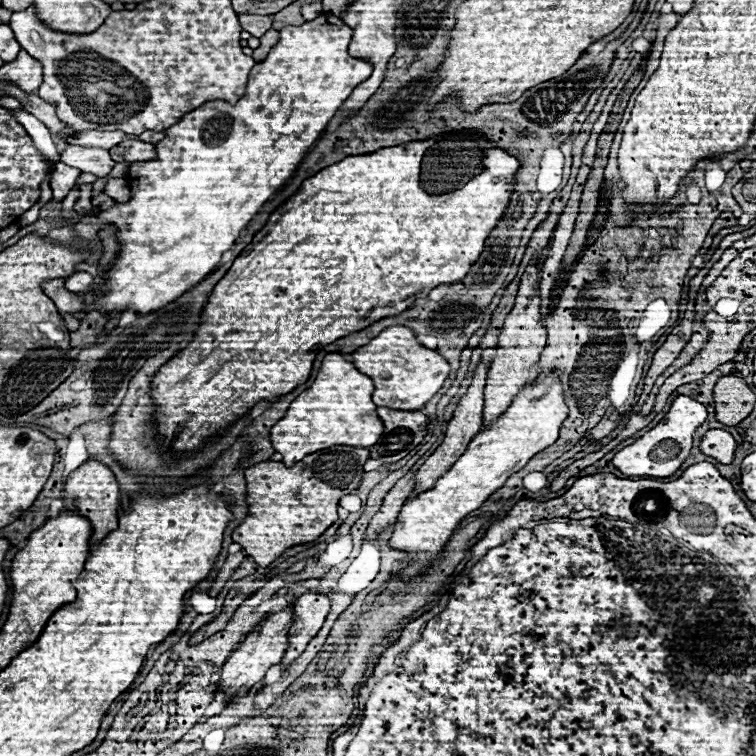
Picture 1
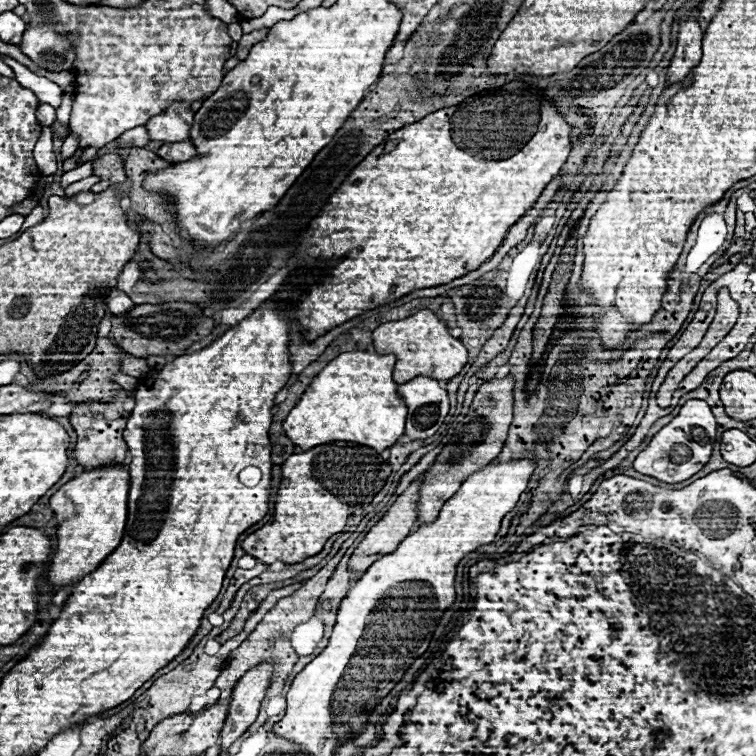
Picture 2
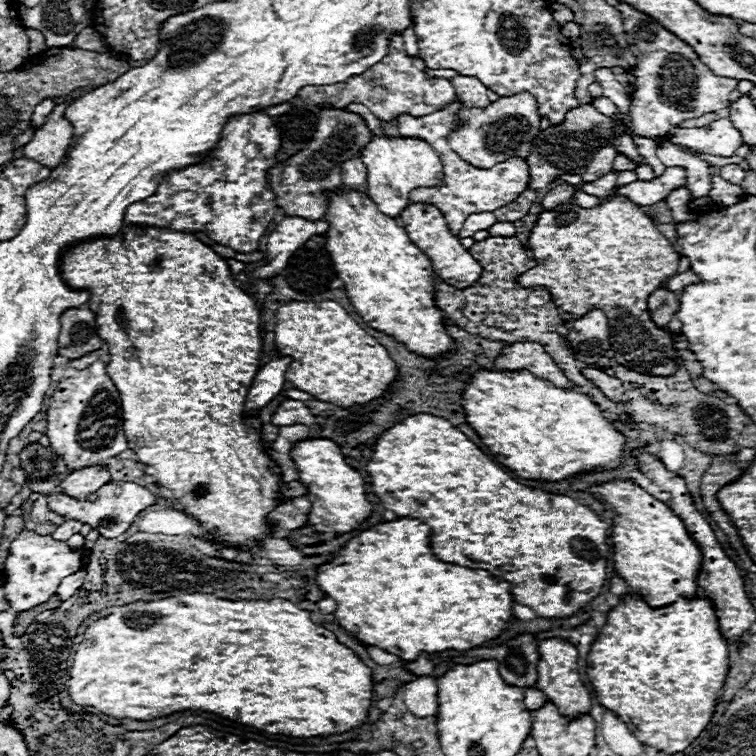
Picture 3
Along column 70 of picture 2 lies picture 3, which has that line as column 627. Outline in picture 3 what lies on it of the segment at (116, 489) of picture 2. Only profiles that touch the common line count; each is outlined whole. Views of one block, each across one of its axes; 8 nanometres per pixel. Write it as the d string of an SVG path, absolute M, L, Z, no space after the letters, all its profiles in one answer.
M612 480L606 484L594 484L590 486L590 492L594 494L596 500L606 502L612 506L612 510L616 512L616 518L612 520L612 560L614 560L614 568L616 574L620 578L624 578L624 582L638 594L644 596L644 600L650 606L668 606L672 602L676 602L678 596L696 596L698 588L696 588L696 576L700 570L700 550L698 546L692 542L692 538L688 536L684 522L660 500L656 500L652 494L648 494L644 488L636 486L632 480Z

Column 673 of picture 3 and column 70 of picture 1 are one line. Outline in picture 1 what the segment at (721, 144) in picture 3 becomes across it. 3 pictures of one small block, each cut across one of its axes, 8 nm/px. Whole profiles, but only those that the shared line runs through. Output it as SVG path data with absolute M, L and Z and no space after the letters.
M72 132L68 136L70 144L76 146L84 146L84 148L114 148L116 144L120 144L120 140L124 140L124 132L84 132L84 134L76 134Z

